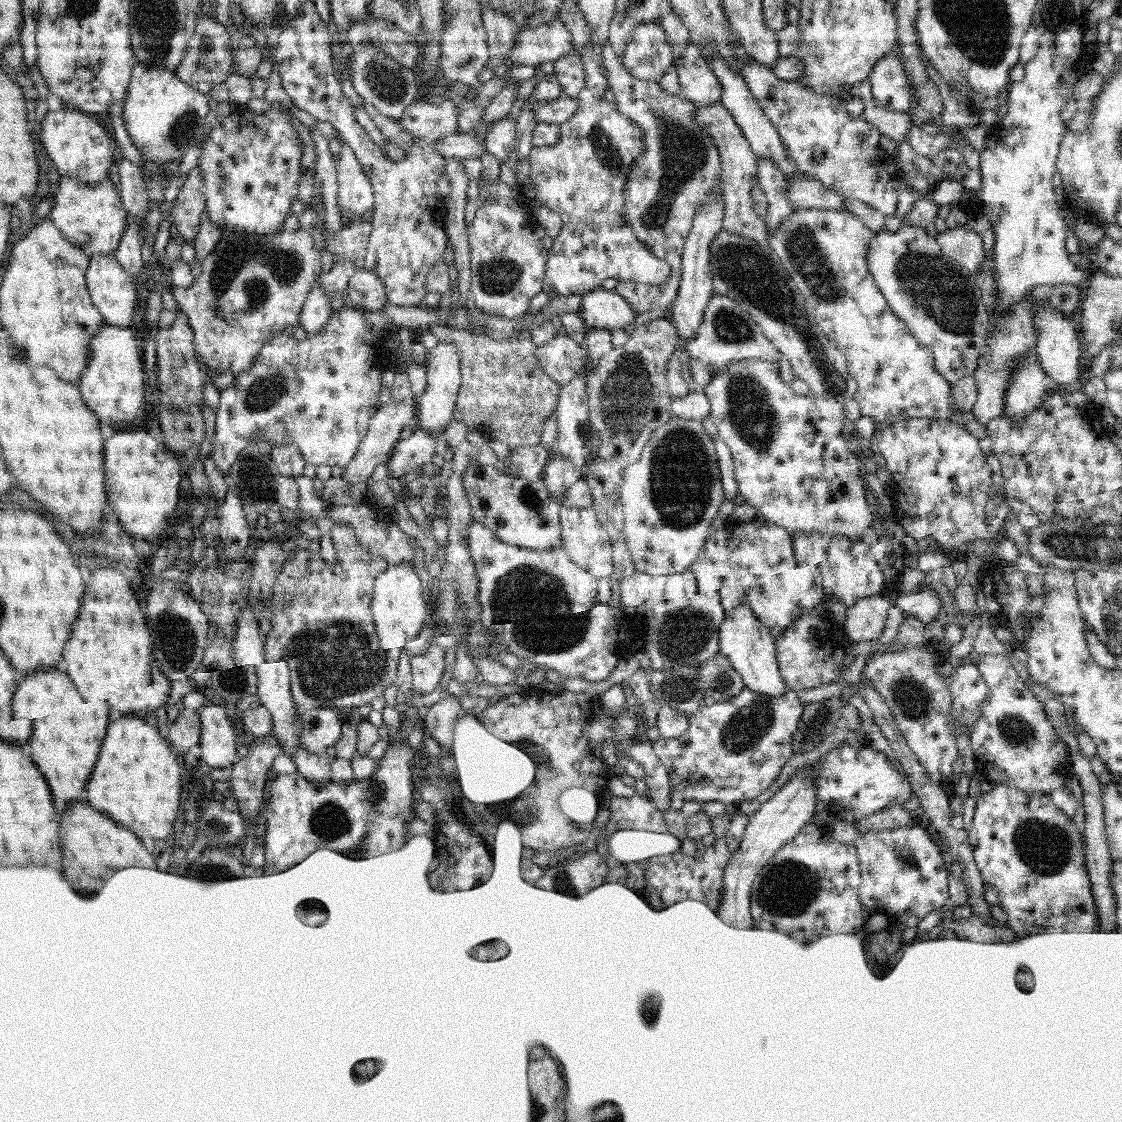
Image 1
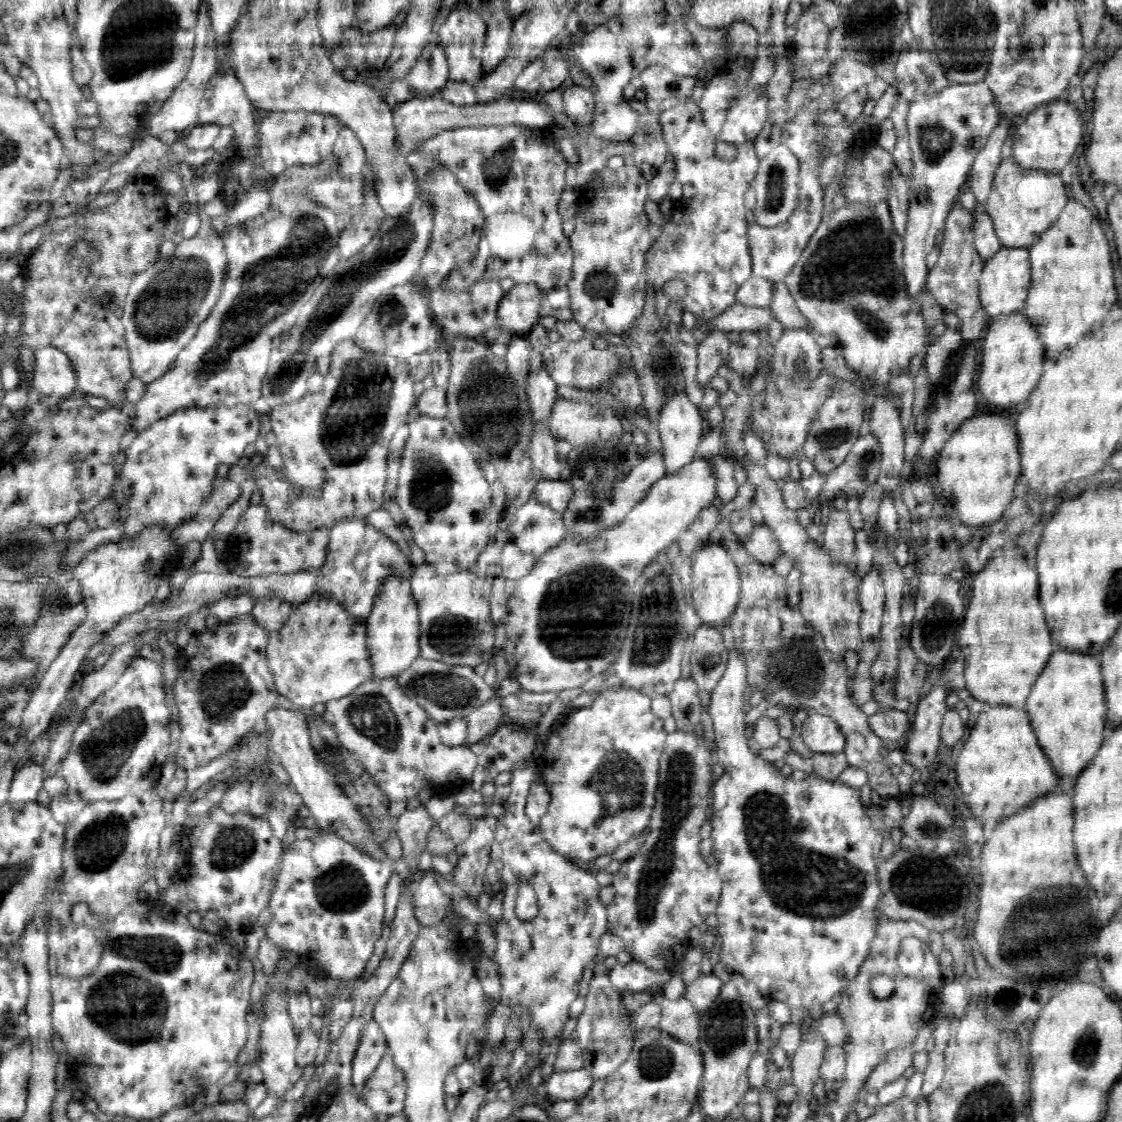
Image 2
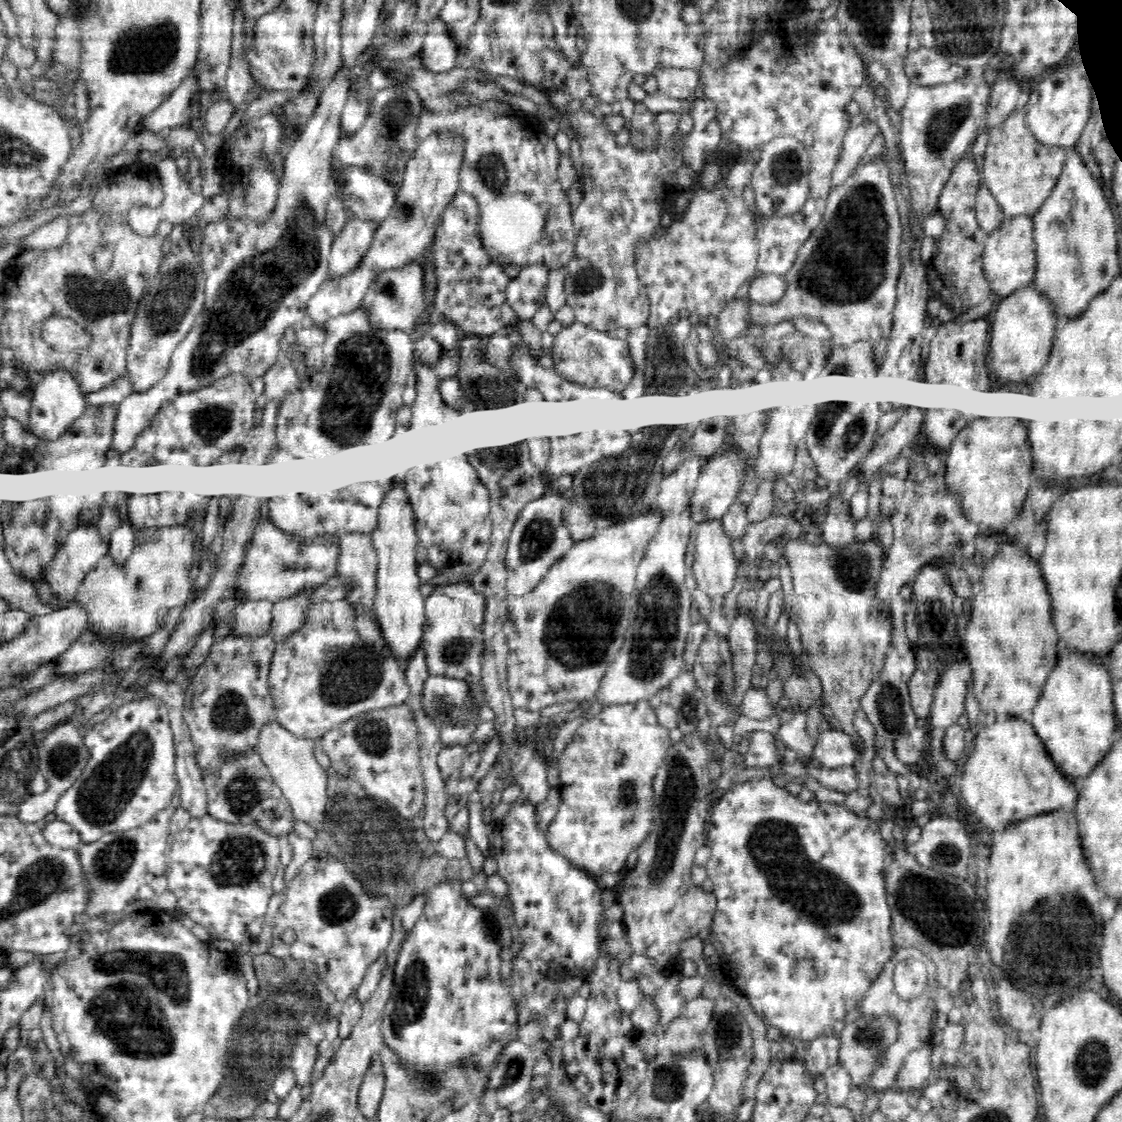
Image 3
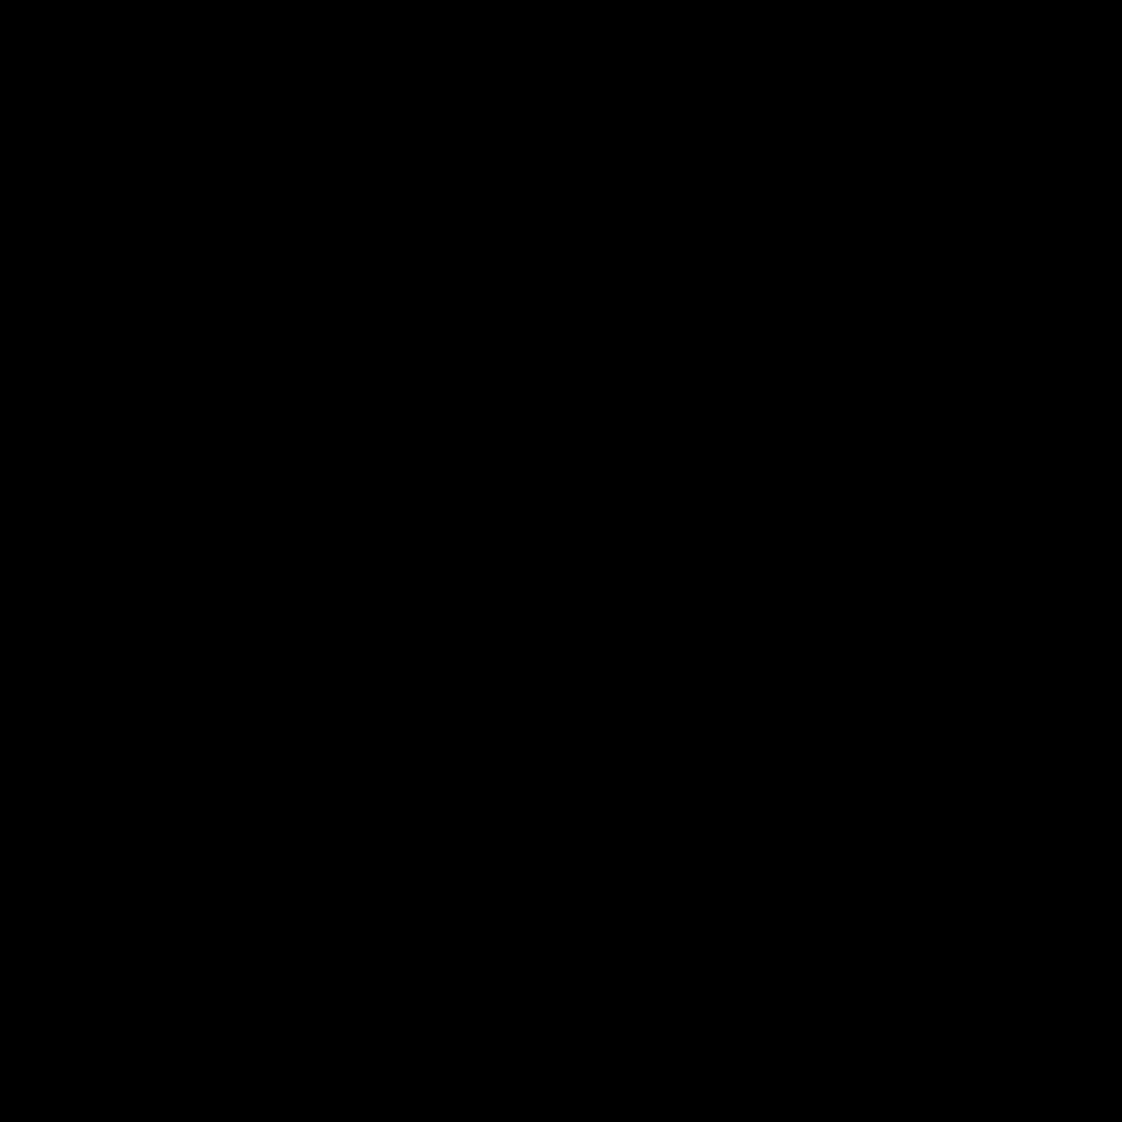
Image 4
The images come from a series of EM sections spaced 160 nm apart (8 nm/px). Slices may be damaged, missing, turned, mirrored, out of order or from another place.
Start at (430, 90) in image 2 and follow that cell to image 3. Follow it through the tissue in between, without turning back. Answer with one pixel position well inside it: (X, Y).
(438, 53)

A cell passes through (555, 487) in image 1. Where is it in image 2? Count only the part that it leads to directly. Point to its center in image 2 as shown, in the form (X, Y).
(542, 443)

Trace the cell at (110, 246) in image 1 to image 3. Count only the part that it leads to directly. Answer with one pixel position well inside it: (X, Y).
(1020, 172)

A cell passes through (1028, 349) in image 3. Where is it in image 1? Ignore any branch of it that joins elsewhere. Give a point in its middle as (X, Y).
(113, 386)

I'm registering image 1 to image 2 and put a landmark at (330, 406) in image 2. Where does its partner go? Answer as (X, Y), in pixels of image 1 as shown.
(781, 408)

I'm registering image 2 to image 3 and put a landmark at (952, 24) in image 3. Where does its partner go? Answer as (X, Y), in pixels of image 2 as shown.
(954, 48)

